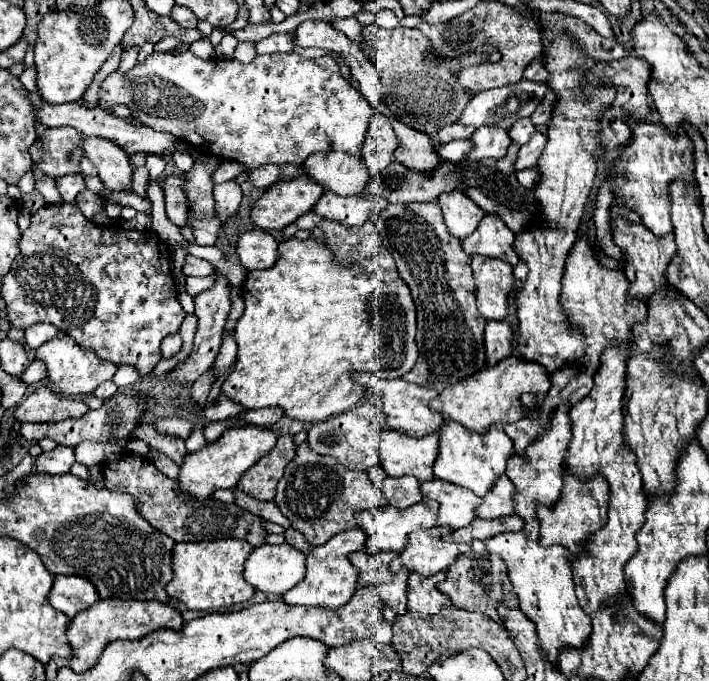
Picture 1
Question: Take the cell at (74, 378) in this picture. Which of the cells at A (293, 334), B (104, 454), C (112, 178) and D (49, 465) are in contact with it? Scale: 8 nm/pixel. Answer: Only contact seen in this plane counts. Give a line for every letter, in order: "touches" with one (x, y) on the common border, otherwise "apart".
A: apart
B: apart
C: apart
D: apart

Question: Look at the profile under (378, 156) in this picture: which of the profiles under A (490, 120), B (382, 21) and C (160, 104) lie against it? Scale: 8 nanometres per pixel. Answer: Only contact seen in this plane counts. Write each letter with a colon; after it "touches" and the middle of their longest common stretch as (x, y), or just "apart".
A: apart
B: apart
C: touches (365, 132)

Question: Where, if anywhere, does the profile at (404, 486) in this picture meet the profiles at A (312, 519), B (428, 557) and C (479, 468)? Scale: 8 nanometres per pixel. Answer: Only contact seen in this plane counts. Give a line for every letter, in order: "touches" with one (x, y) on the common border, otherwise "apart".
A: touches (384, 495)
B: apart
C: apart

